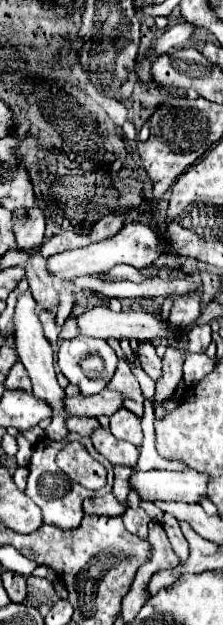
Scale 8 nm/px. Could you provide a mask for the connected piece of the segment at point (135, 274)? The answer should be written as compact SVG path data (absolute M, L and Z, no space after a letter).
M115 265L111 271L107 271L105 275L101 275L101 277L115 277L115 279L129 279L129 281L133 281L133 283L141 283L141 281L147 281L147 279L151 279L149 275L145 275L141 269L137 269L137 267L133 267L133 265Z

